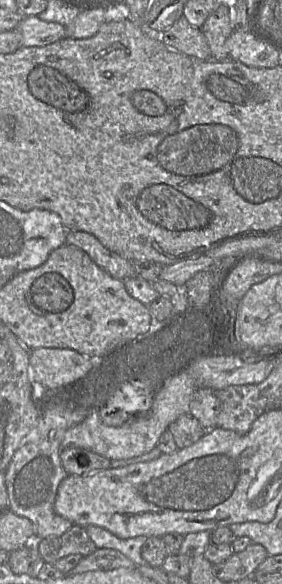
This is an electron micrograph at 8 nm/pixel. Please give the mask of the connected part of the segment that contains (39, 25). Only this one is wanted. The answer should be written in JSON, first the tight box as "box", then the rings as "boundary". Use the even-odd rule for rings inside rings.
{"box":[16,16,66,47],"boundary":[[[26,16],[16,28],[21,34],[21,46],[42,47],[66,38],[66,27],[57,22],[47,22],[38,16]]]}

